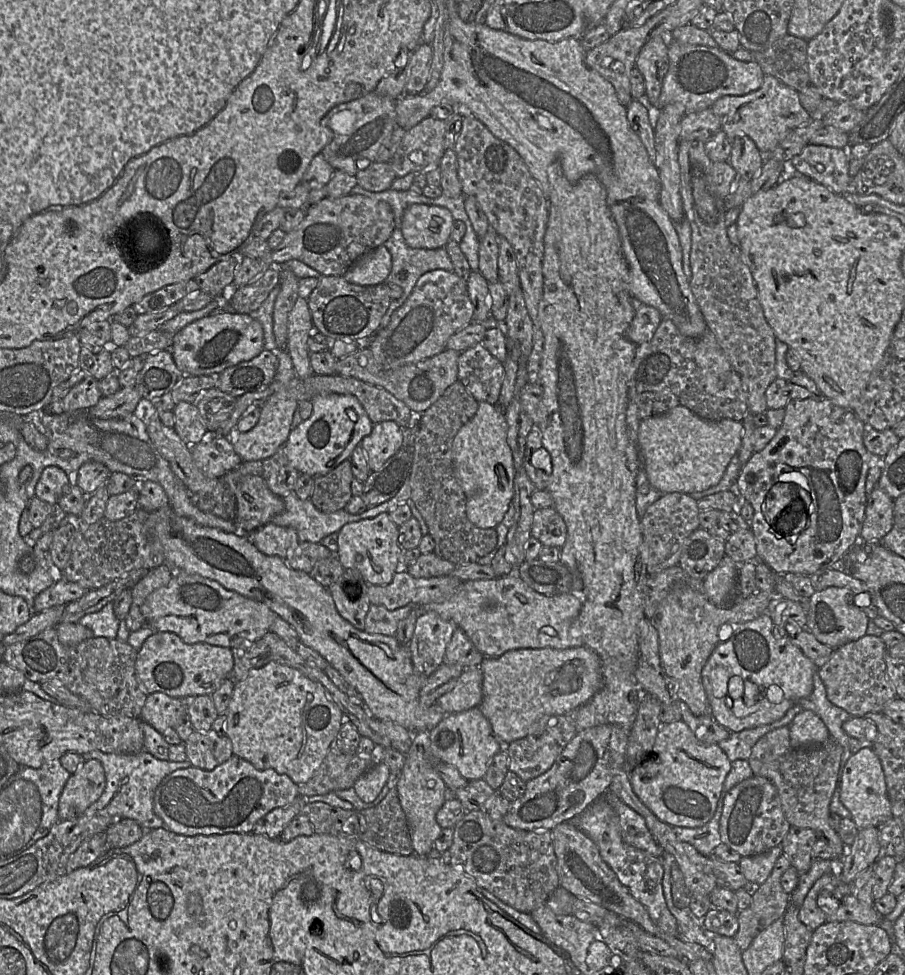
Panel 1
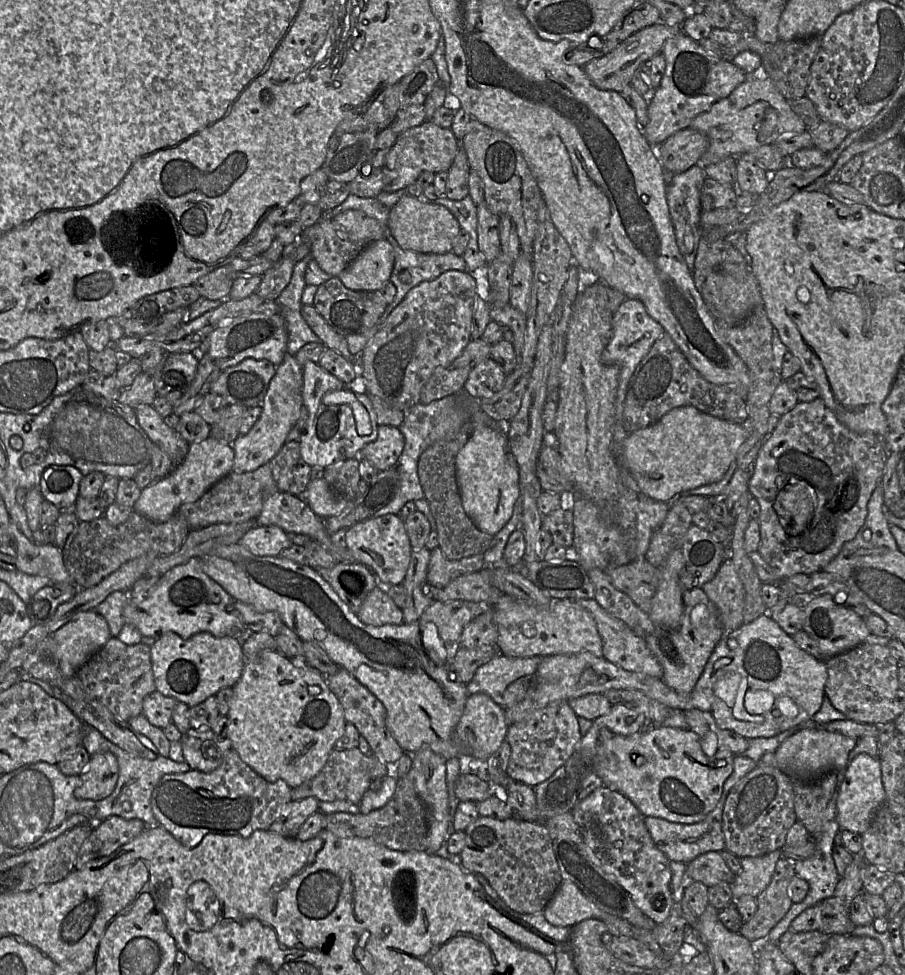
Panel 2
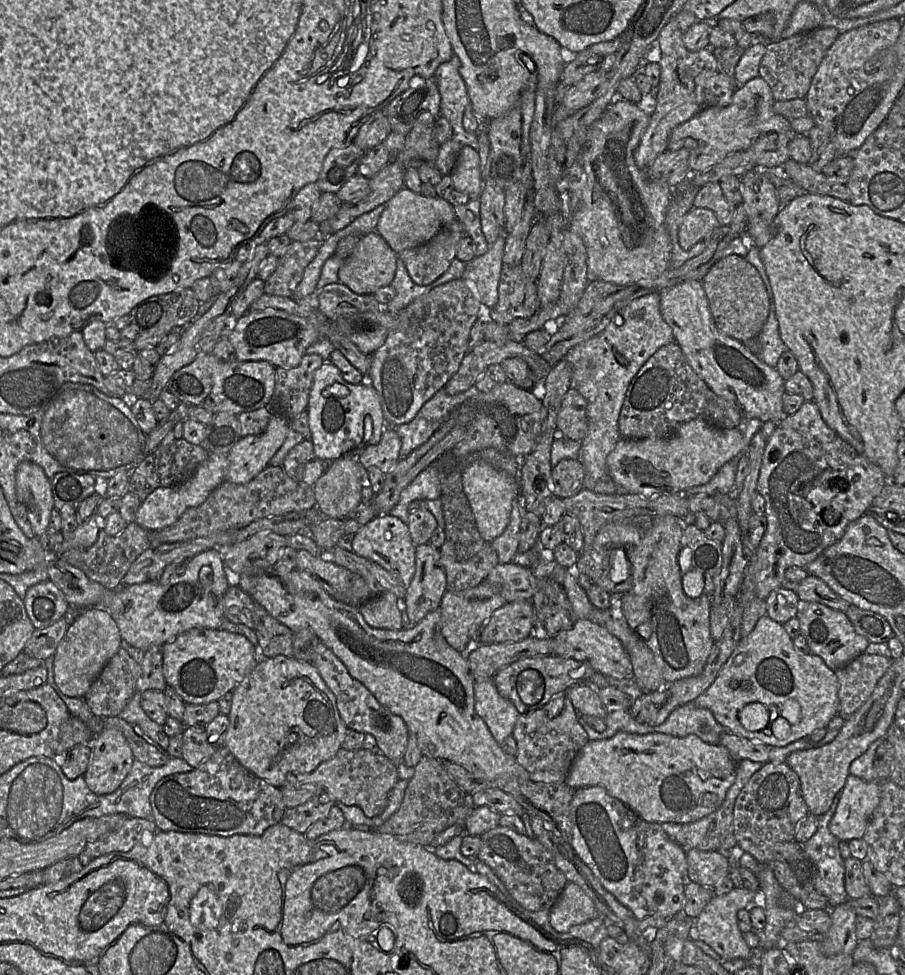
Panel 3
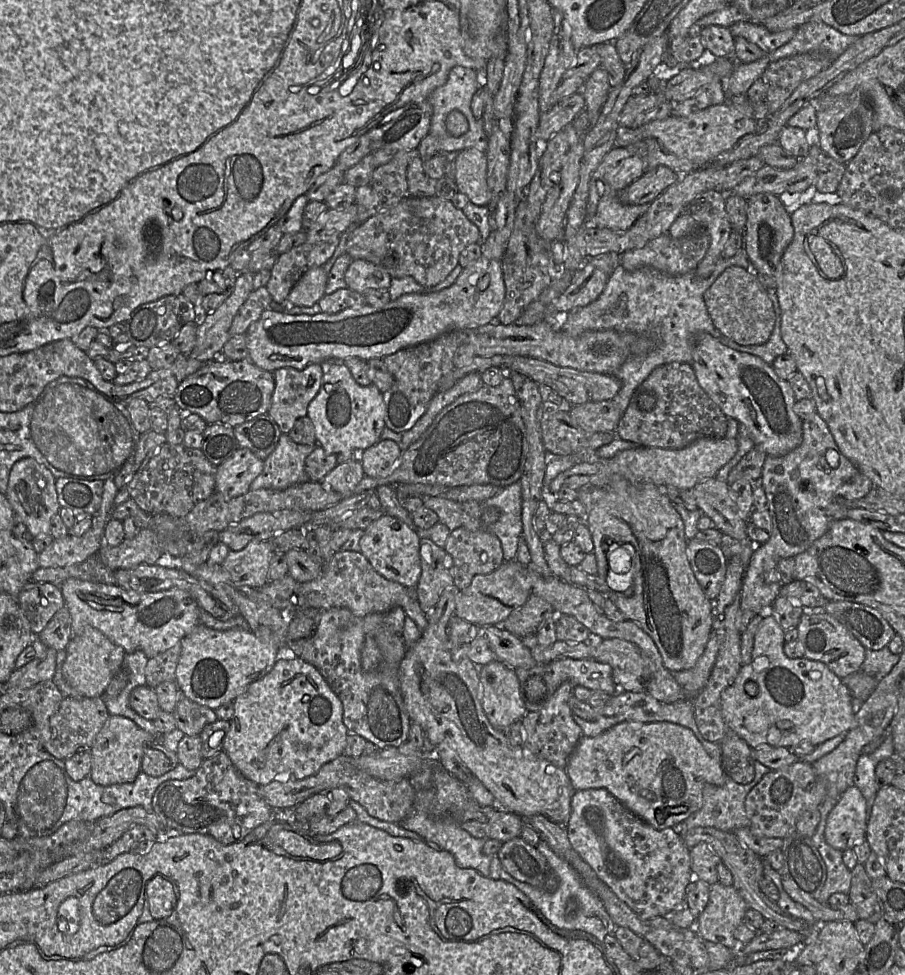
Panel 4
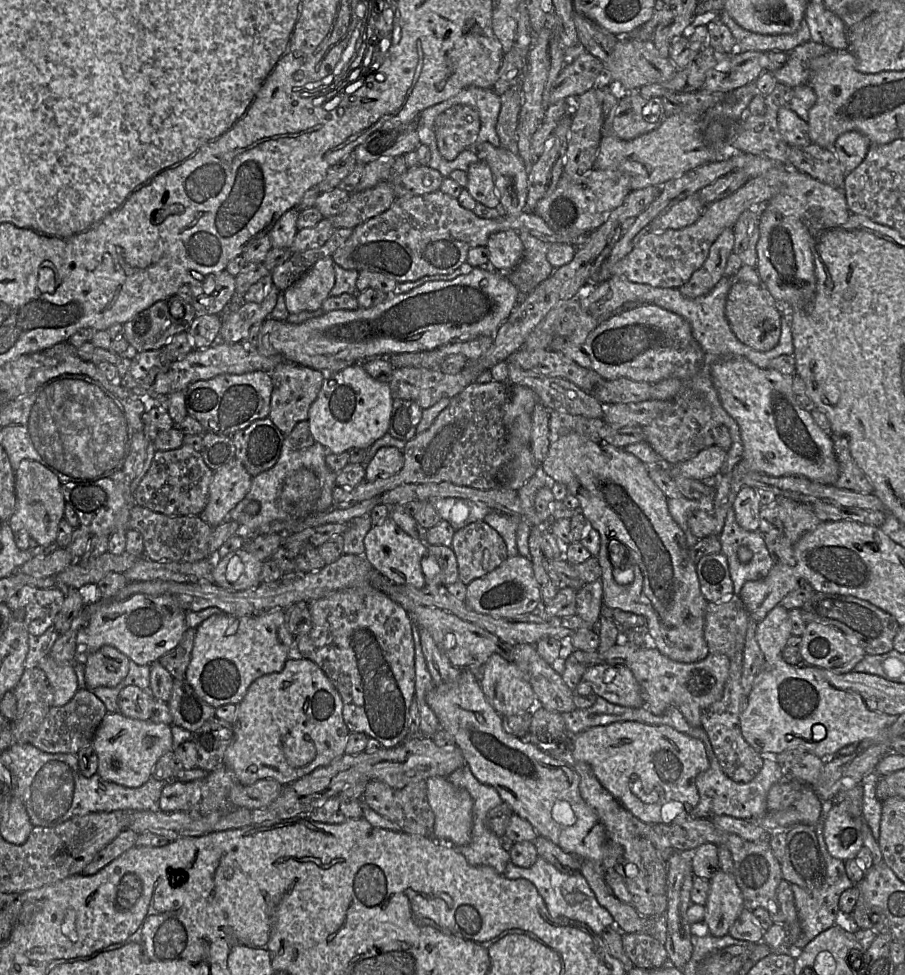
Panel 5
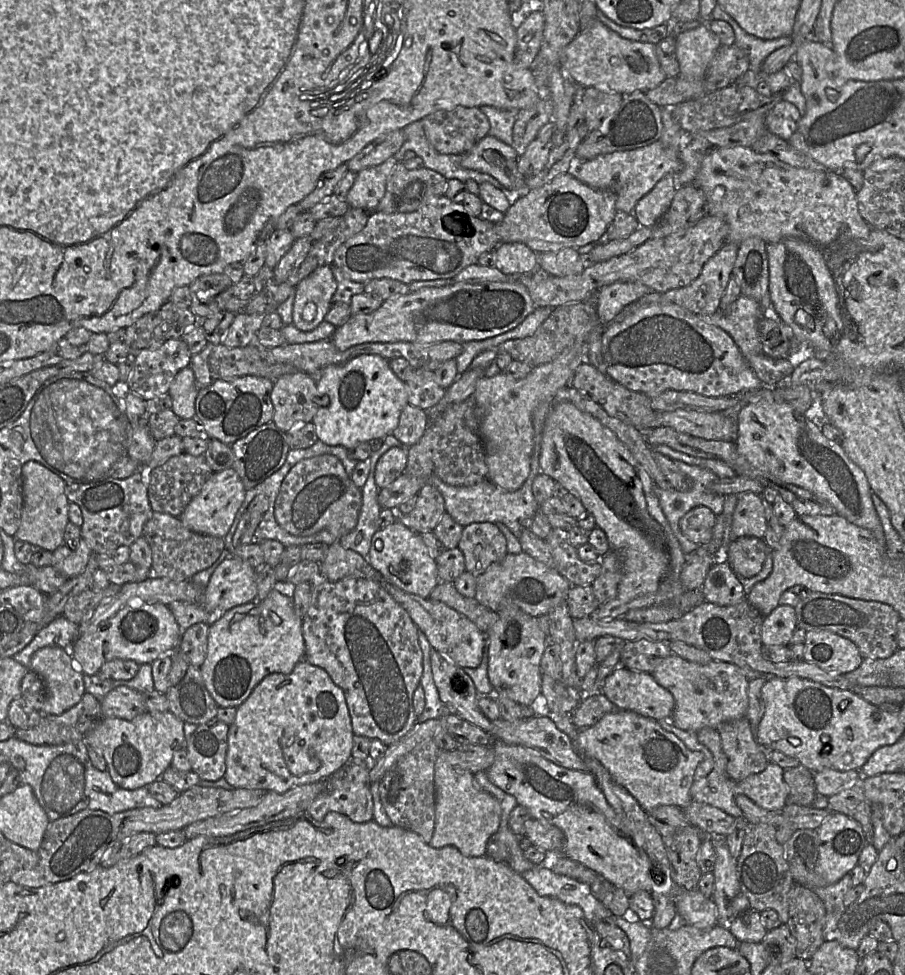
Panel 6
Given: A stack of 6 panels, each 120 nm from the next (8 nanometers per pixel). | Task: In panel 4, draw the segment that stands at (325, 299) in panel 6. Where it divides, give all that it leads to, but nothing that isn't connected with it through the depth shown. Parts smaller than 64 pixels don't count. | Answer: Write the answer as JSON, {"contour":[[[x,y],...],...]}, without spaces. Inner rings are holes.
{"contour":[[[322,266],[305,272],[291,289],[287,302],[294,306],[310,307],[325,295],[328,273]]]}

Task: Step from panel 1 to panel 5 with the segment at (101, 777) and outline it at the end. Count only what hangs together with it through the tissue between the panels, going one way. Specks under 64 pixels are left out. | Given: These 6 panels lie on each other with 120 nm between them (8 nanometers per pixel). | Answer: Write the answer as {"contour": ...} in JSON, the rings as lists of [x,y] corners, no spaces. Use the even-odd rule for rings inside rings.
{"contour":[[[108,712],[102,719],[92,740],[98,756],[97,774],[102,779],[125,787],[137,788],[145,784],[159,758],[173,751],[171,725],[149,720],[129,718],[120,712]]]}

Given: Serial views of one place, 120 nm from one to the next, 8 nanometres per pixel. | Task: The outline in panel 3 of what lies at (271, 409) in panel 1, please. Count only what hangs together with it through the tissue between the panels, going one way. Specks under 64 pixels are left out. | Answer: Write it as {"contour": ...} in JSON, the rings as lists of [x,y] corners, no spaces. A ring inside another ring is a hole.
{"contour":[[[272,411],[266,430],[260,435],[241,437],[228,453],[229,465],[225,480],[245,484],[269,465],[270,459],[283,444],[291,421]]]}

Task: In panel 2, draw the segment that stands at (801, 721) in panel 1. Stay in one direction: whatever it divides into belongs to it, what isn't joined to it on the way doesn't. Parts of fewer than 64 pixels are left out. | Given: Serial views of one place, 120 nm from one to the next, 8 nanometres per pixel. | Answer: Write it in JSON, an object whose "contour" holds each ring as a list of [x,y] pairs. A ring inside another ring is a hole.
{"contour":[[[824,727],[800,729],[786,738],[776,750],[778,768],[791,779],[811,780],[827,771],[838,771],[848,766],[849,753],[858,739],[828,732]]]}

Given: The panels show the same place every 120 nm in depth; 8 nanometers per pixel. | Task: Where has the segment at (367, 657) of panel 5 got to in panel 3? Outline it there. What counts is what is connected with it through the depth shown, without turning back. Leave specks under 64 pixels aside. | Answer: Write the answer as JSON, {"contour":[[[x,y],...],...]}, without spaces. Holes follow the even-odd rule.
{"contour":[[[321,641],[315,646],[311,664],[315,666],[323,681],[333,693],[337,709],[348,729],[372,735],[381,753],[396,766],[402,762],[409,731],[403,719],[382,706],[373,694],[348,672],[343,662]]]}

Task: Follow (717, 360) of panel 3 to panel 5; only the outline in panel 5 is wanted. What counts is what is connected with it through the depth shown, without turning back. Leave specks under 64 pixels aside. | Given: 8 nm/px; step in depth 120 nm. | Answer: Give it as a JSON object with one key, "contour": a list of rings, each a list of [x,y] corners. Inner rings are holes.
{"contour":[[[732,357],[715,362],[711,366],[711,379],[724,410],[736,421],[740,428],[743,444],[742,459],[729,473],[719,473],[714,488],[715,519],[713,535],[720,536],[729,509],[728,496],[735,474],[744,477],[749,472],[763,473],[772,477],[802,476],[823,485],[834,485],[839,474],[839,466],[834,453],[833,441],[829,433],[821,430],[809,412],[795,400],[792,381],[795,375],[784,375],[775,369],[759,368],[743,357]]]}

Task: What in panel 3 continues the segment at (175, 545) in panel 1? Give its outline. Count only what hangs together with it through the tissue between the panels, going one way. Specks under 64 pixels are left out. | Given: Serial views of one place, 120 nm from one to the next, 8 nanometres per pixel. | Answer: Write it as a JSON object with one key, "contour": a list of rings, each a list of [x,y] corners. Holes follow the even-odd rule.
{"contour":[[[270,569],[257,574],[243,574],[240,575],[238,587],[294,633],[303,629],[311,630],[343,662],[354,679],[361,682],[382,706],[403,719],[409,734],[416,736],[424,756],[454,762],[478,777],[488,780],[501,776],[530,780],[527,770],[517,762],[515,756],[503,751],[484,720],[476,713],[474,693],[476,681],[466,654],[452,648],[443,637],[439,608],[429,612],[410,629],[379,629],[367,624],[359,607],[336,600],[311,574],[298,569],[288,573]]]}

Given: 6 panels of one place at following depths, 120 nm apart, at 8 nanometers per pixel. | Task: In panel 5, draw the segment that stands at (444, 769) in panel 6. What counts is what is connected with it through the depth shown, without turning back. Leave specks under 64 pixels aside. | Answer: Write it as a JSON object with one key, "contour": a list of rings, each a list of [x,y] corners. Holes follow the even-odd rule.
{"contour":[[[430,777],[426,783],[427,799],[435,817],[432,838],[452,846],[467,845],[473,827],[470,794],[454,786],[447,777]]]}

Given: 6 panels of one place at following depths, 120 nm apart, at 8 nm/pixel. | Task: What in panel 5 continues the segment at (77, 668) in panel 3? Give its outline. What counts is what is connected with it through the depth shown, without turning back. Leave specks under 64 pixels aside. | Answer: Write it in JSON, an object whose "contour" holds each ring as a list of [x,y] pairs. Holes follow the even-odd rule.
{"contour":[[[105,645],[90,654],[84,664],[87,689],[115,687],[128,674],[130,659],[116,648]]]}

